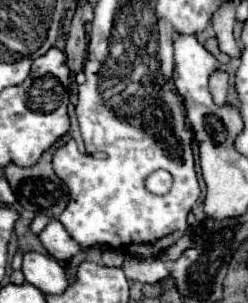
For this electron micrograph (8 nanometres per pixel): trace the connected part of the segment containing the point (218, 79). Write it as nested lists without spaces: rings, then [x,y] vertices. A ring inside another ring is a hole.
[[[214,72],[210,76],[210,94],[216,106],[222,106],[226,102],[226,92],[228,92],[228,74]]]

